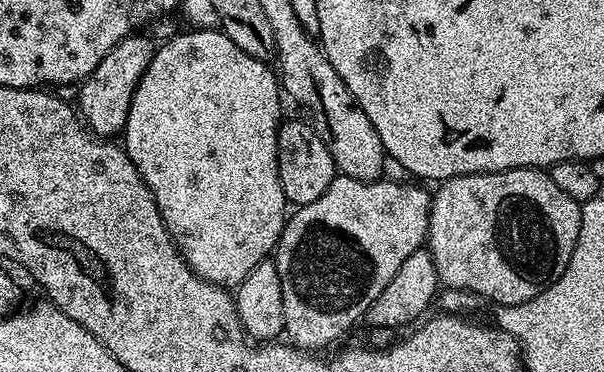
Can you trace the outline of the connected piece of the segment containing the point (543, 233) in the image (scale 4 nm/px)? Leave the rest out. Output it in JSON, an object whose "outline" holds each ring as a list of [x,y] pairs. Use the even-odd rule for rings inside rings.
{"outline":[[[510,168],[504,172],[478,172],[468,176],[454,176],[451,180],[442,181],[436,188],[439,189],[434,189],[431,198],[431,213],[429,214],[425,247],[435,263],[440,285],[459,288],[461,291],[476,292],[487,302],[498,306],[529,302],[529,298],[537,298],[537,294],[541,294],[541,290],[545,290],[553,282],[557,282],[561,278],[561,274],[565,274],[565,266],[569,266],[569,258],[577,246],[577,238],[581,230],[581,206],[553,183],[550,171],[542,168]]]}

